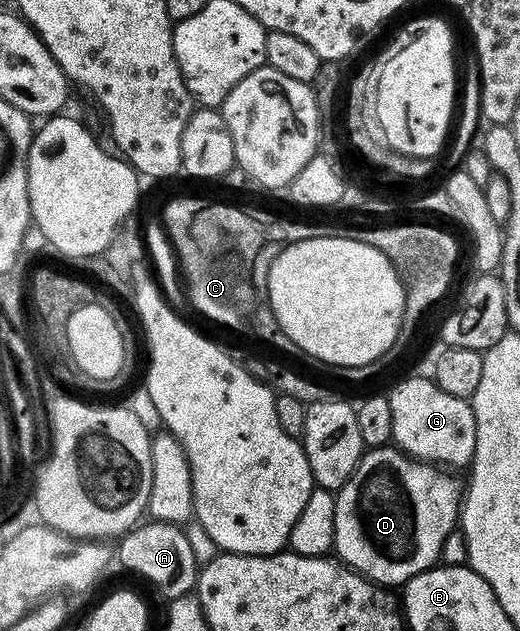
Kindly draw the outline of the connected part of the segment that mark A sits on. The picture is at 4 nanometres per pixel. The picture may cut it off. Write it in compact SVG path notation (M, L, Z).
M150 520L131 528L120 538L117 561L127 569L143 575L167 595L168 600L190 594L197 585L199 562L190 548L186 532L174 523Z

